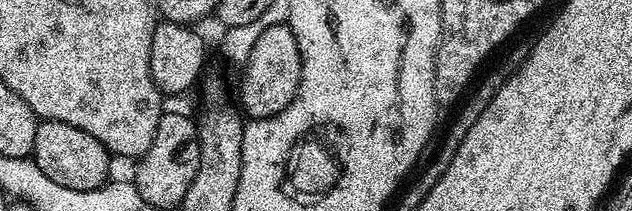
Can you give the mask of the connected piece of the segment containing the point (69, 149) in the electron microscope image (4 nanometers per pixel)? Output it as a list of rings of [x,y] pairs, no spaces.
[[[46,119],[37,122],[31,158],[36,160],[38,169],[42,169],[42,173],[46,173],[50,181],[66,185],[66,189],[98,189],[110,179],[108,175],[110,156],[106,148],[98,141],[94,141],[90,133],[82,133],[82,129],[66,125],[66,121]]]

